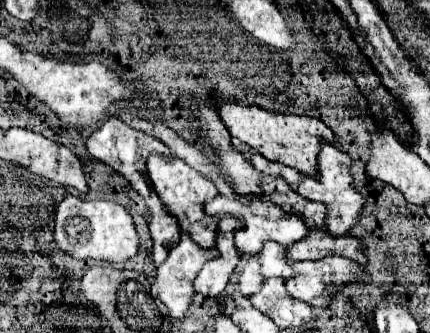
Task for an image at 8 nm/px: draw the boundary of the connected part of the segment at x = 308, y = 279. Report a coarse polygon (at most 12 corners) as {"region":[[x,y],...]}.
{"region":[[348,258],[294,262],[292,298],[328,308],[344,284],[368,282]]}

